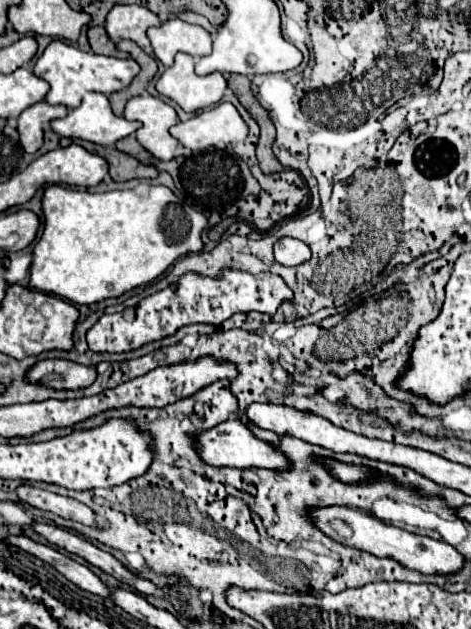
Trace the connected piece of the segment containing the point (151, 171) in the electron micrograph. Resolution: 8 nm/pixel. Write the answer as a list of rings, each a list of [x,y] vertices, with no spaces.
[[[75,140],[75,142],[79,146],[83,146],[85,150],[89,150],[91,154],[105,158],[109,162],[111,178],[115,182],[125,182],[125,180],[133,180],[133,178],[157,178],[157,174],[159,174],[159,170],[155,166],[141,164],[133,156],[119,152],[111,146],[95,146],[93,142],[85,142],[85,140]]]

